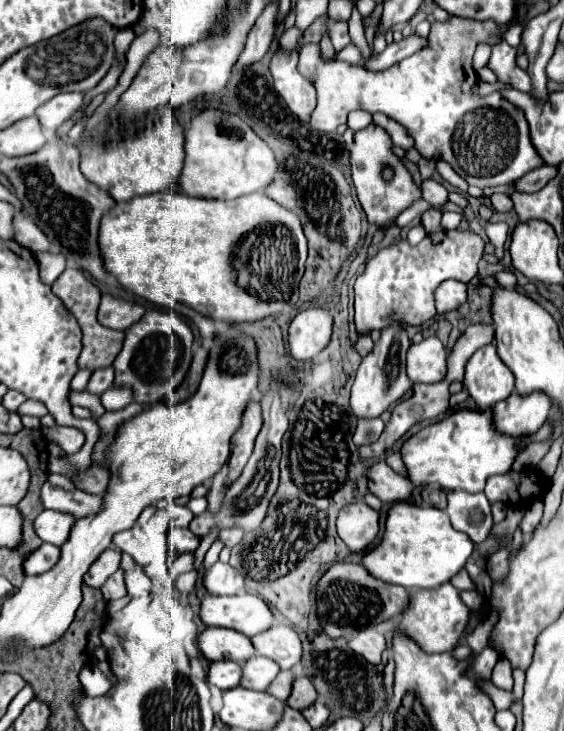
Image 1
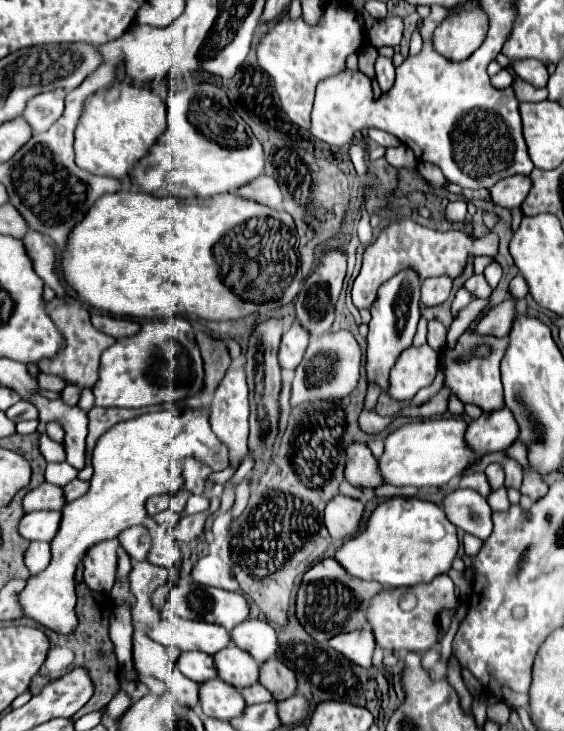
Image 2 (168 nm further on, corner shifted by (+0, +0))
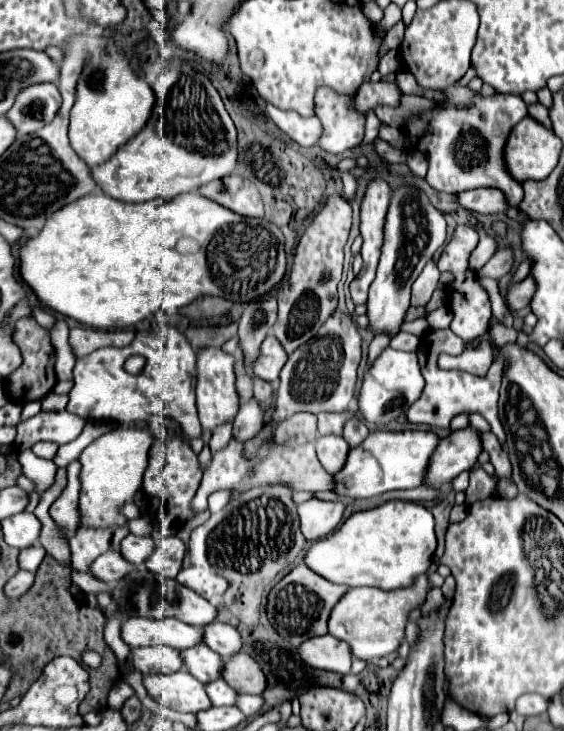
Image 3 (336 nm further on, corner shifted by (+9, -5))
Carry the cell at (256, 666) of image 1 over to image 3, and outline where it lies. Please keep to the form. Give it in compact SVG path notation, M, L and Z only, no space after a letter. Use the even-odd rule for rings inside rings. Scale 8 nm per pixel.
M204 643L194 645L194 649L180 651L180 657L182 657L184 669L202 683L210 683L222 677L222 665L224 665L222 659Z

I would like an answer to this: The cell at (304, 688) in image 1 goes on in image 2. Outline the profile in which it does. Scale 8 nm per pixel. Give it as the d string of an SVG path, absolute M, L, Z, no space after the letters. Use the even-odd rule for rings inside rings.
M273 658L273 660L263 664L259 682L273 694L275 700L287 700L293 694L297 694L295 672L291 672L291 668L287 668L277 658Z

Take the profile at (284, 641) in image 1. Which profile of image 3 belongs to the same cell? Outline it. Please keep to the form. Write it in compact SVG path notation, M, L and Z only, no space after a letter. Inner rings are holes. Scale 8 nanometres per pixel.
M210 623L210 625L204 625L204 635L202 635L202 641L212 649L216 651L222 659L228 659L236 653L242 651L242 641L240 641L240 633L228 625L228 623Z

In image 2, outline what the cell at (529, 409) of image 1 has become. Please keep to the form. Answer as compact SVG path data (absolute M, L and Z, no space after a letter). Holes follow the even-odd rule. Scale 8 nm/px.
M509 408L481 414L477 420L471 420L467 428L467 444L481 456L487 452L505 450L517 438L519 424L515 424L515 416L511 416Z

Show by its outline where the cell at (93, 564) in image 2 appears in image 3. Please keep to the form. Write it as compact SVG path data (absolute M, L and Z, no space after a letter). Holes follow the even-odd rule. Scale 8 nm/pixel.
M80 527L70 537L70 551L72 551L72 565L78 571L88 571L90 563L110 549L112 529L90 529Z

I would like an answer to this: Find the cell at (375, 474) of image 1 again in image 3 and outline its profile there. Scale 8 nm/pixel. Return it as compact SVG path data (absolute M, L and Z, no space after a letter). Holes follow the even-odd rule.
M322 435L316 439L316 455L318 461L322 463L322 467L328 473L338 473L338 469L342 469L346 455L348 455L348 443L344 441L344 437L340 435Z

